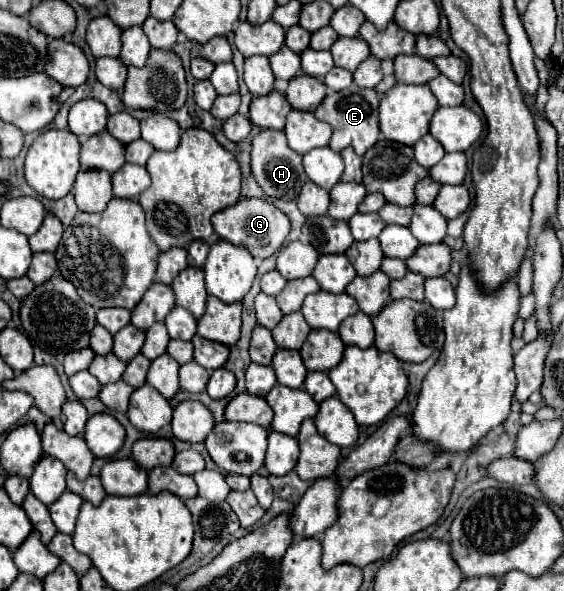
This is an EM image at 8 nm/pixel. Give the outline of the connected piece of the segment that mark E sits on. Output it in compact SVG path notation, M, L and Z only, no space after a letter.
M352 84L350 88L346 88L342 92L328 92L324 102L316 108L314 116L332 126L330 148L334 152L342 152L344 148L352 146L358 156L364 156L366 150L372 148L372 144L376 144L376 140L380 136L378 106L380 106L380 100L378 100L376 90L366 90L366 88Z

